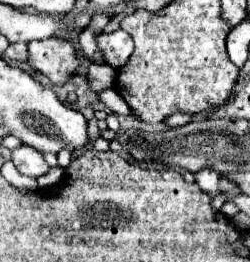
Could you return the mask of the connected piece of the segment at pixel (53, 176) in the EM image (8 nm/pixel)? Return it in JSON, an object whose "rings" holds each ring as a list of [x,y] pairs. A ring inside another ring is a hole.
{"rings":[[[51,167],[43,177],[37,177],[37,185],[39,187],[49,187],[49,185],[57,185],[57,181],[61,181],[65,169],[61,167]]]}

